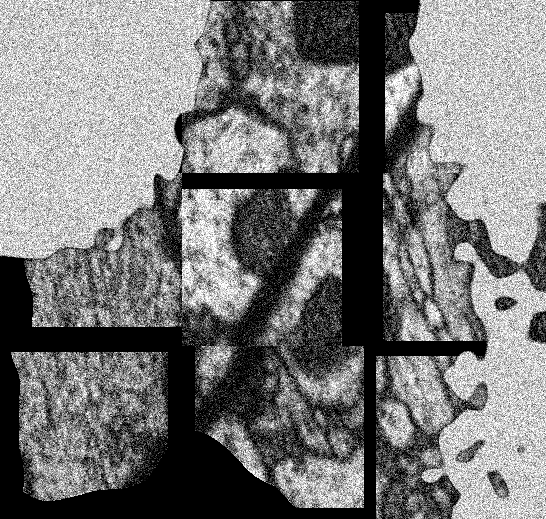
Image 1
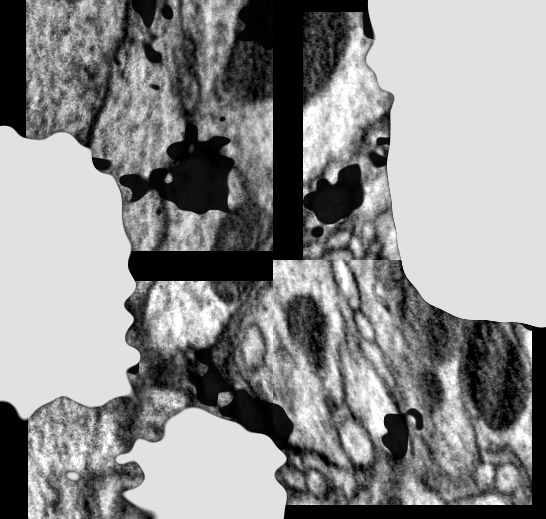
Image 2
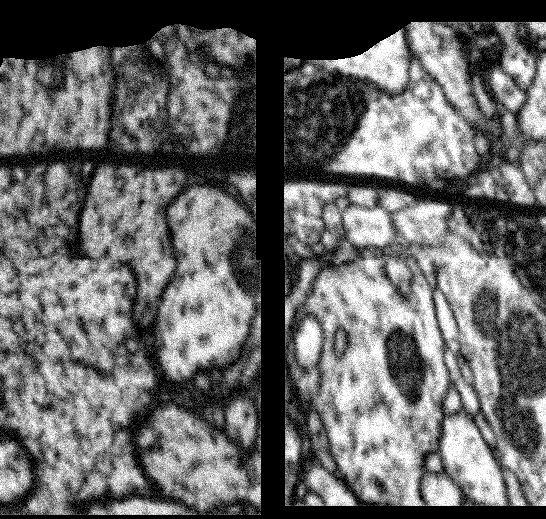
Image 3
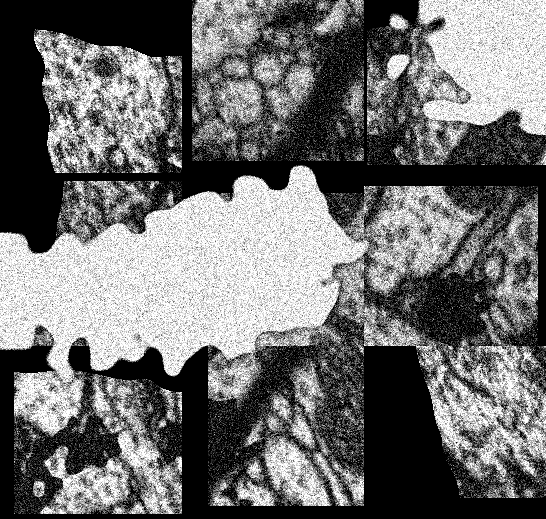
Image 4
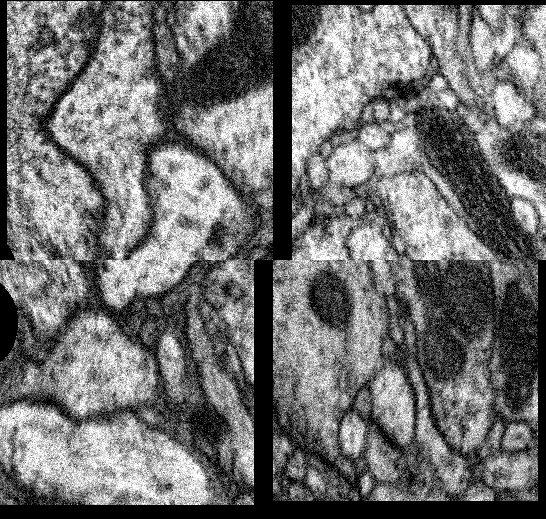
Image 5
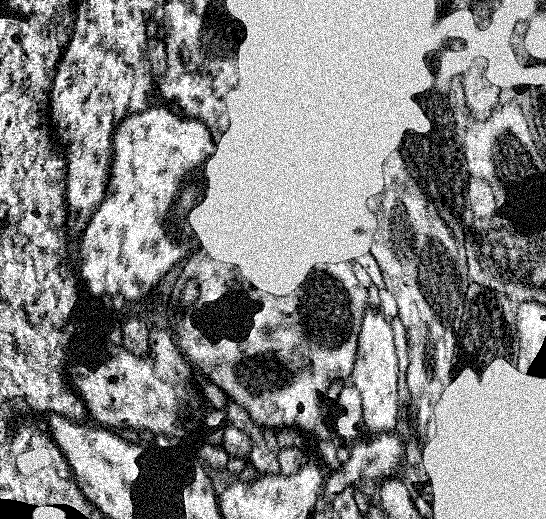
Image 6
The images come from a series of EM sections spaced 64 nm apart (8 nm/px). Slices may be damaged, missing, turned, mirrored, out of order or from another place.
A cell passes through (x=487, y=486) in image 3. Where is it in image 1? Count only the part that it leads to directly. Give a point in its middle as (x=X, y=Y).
(x=418, y=383)

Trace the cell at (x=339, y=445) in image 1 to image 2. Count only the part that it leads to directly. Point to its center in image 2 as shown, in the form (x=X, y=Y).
(x=317, y=485)

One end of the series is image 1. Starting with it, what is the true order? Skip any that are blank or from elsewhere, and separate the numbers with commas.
1, 6, 2, 3, 4, 5

